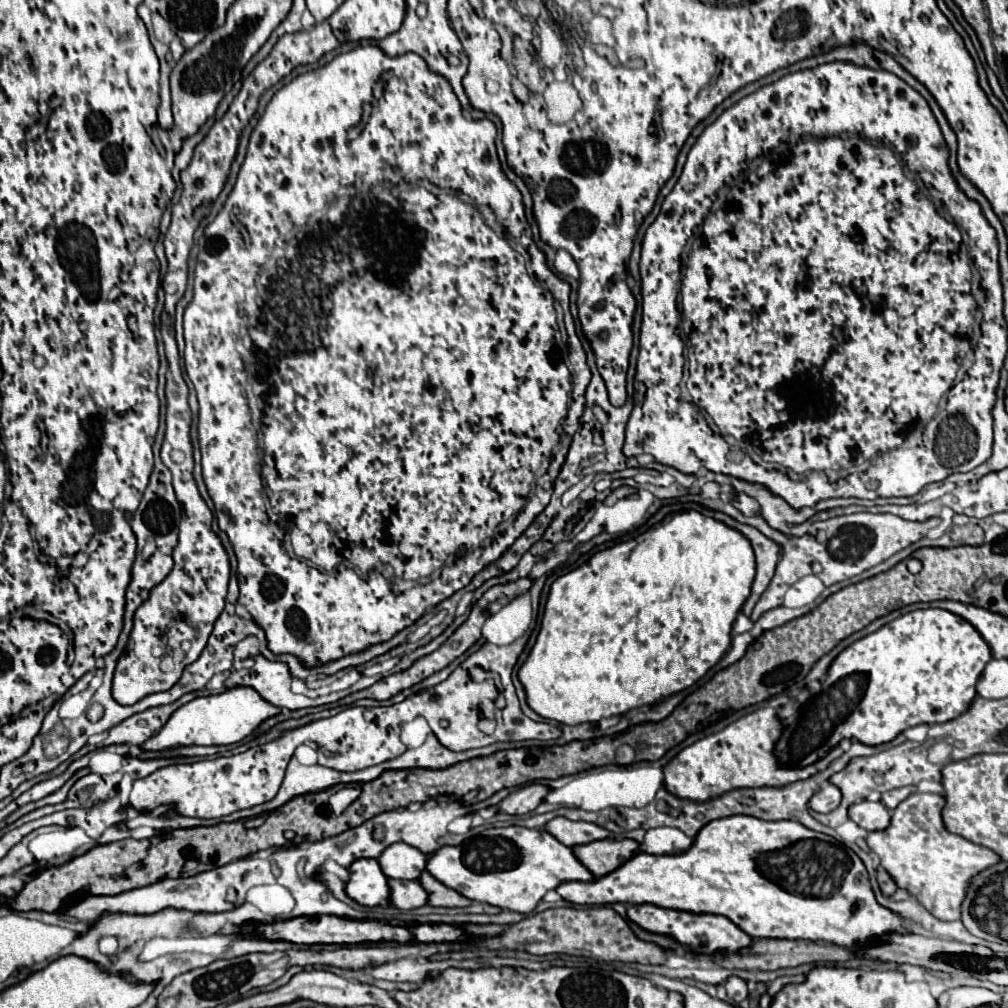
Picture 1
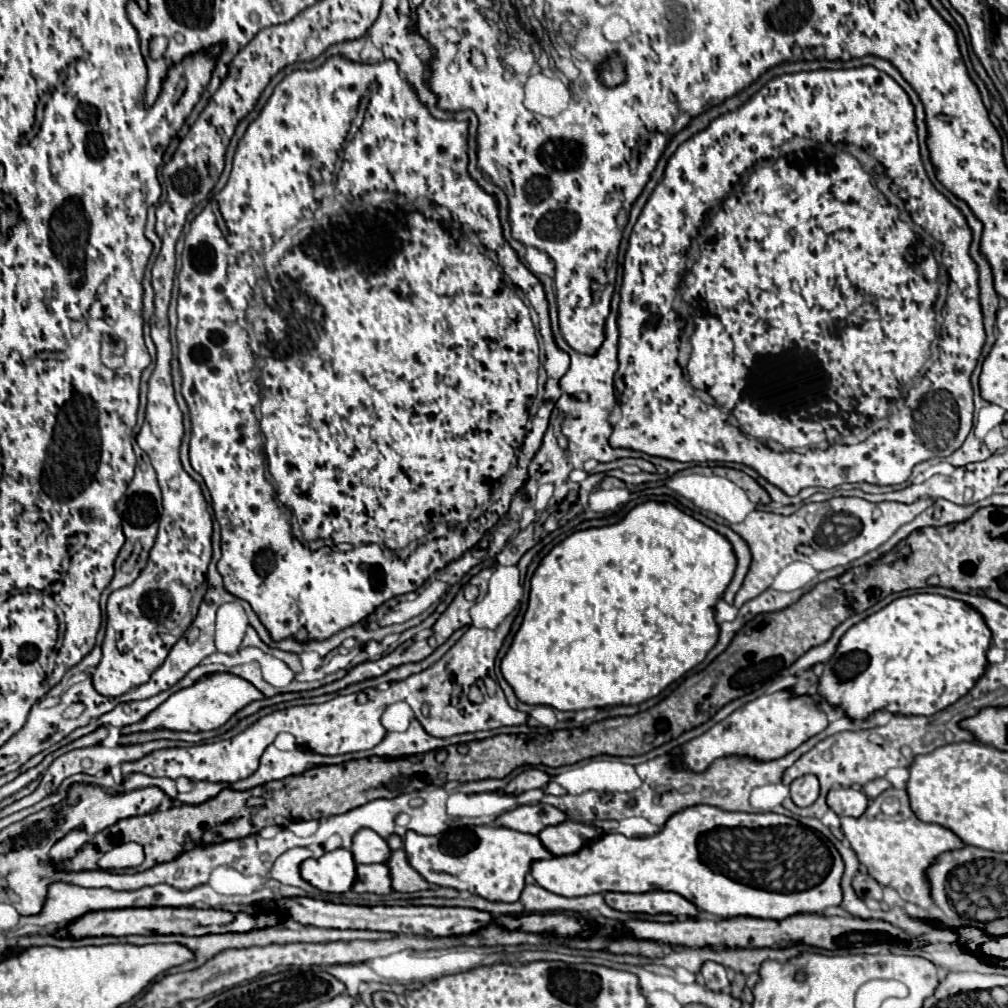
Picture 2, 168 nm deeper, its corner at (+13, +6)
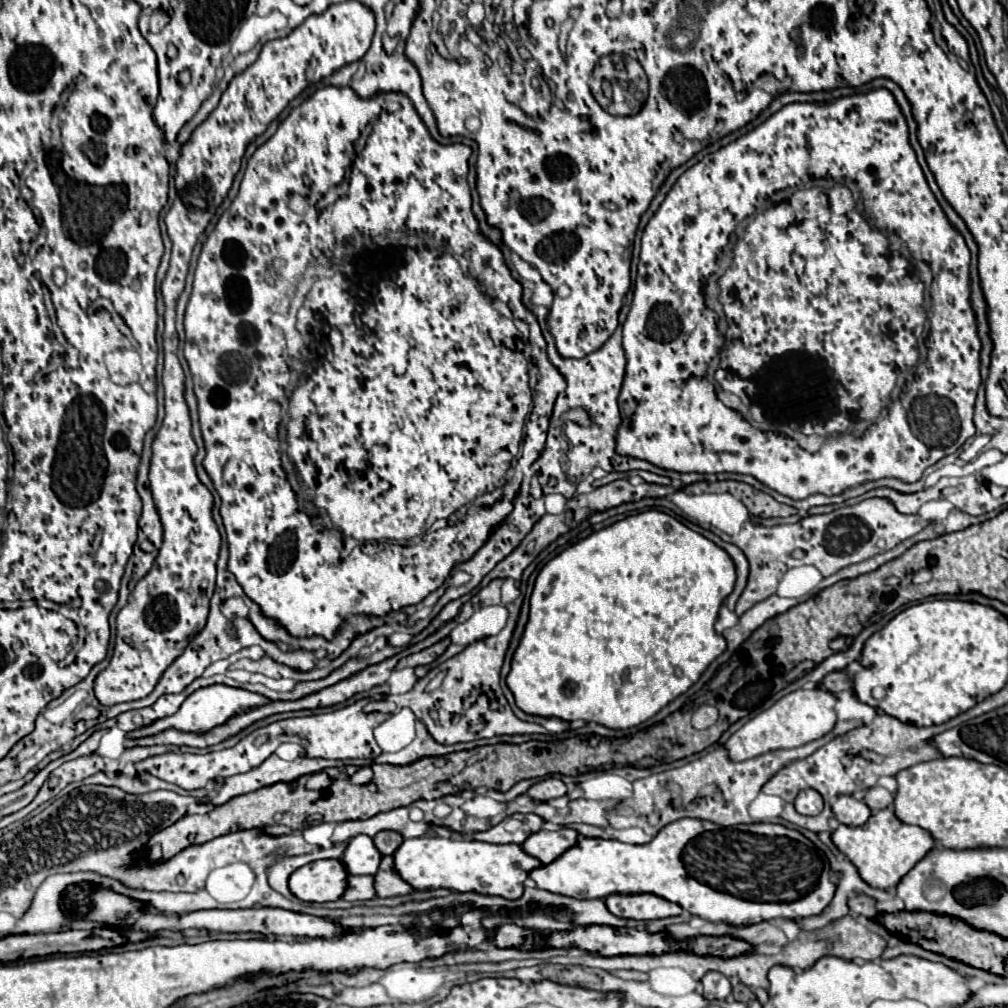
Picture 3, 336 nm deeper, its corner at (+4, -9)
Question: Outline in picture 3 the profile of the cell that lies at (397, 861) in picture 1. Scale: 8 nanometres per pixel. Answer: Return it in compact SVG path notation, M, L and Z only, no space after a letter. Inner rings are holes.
M356 835L348 841L340 861L350 875L374 875L380 863L380 851L374 847L372 837Z

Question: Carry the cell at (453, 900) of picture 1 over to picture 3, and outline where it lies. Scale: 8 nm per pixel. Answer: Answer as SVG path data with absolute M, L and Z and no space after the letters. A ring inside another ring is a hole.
M384 855L380 859L380 867L374 875L374 889L378 897L394 897L394 895L406 895L414 889L394 871L394 861L390 855Z

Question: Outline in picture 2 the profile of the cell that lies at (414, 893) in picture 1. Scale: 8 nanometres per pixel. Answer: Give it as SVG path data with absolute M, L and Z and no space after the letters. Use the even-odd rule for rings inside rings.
M359 864L357 866L357 884L353 884L353 892L371 892L371 894L391 894L391 874L385 864Z

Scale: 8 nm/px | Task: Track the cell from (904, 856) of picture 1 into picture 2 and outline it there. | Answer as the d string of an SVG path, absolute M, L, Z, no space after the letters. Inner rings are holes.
M889 788L881 796L869 802L869 808L861 818L841 818L841 830L845 838L851 842L851 848L855 850L859 862L869 870L869 874L881 884L891 886L899 892L899 896L905 902L913 902L921 908L931 908L931 884L927 880L927 870L935 862L937 856L943 852L959 850L965 846L965 842L955 836L951 830L939 826L939 824L925 824L917 818L917 814L911 810L907 790ZM885 798L897 798L899 810L895 814L885 814L881 810L881 804Z

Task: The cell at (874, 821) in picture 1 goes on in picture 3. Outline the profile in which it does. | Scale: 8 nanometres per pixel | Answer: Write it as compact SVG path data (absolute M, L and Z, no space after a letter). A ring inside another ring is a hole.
M840 795L832 805L834 817L844 825L862 825L872 815L868 805L862 799L854 799L852 795Z

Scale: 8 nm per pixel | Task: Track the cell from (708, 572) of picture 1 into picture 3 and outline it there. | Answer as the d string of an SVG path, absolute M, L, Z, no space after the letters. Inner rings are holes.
M644 511L638 515L630 515L622 521L616 521L586 539L578 541L576 545L564 549L560 555L550 559L538 573L534 591L530 595L530 613L528 623L522 633L520 645L512 657L512 667L506 677L506 685L514 693L516 705L530 715L540 717L558 717L564 721L594 721L608 729L630 729L636 727L650 717L654 717L664 705L668 705L672 699L688 691L698 677L704 673L704 669L724 653L726 639L714 631L714 623L718 617L718 609L724 603L726 595L734 589L734 563L730 563L730 557L726 551L722 551L716 543L702 537L700 533L688 529L674 517L662 513L662 511Z

